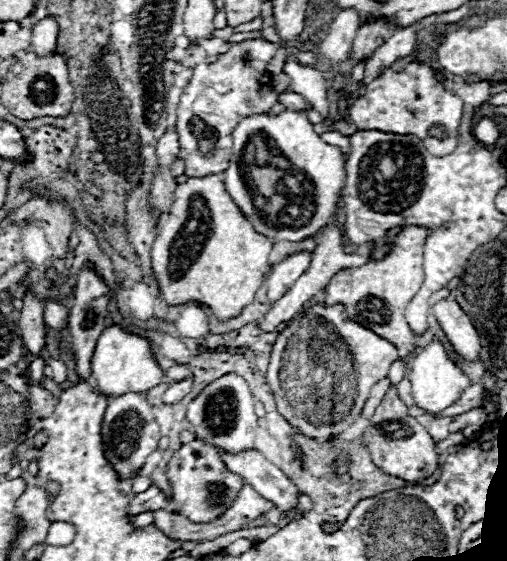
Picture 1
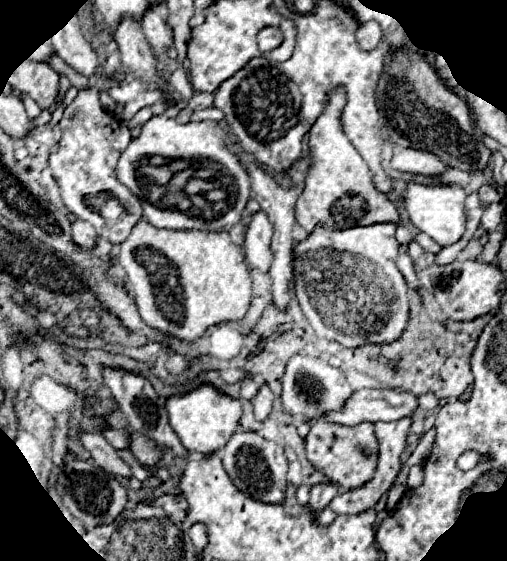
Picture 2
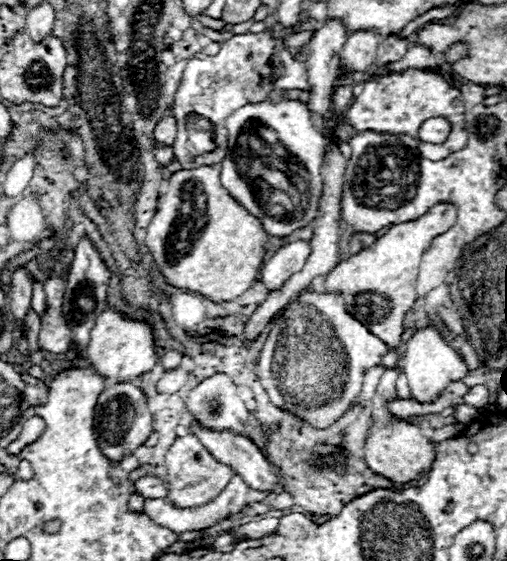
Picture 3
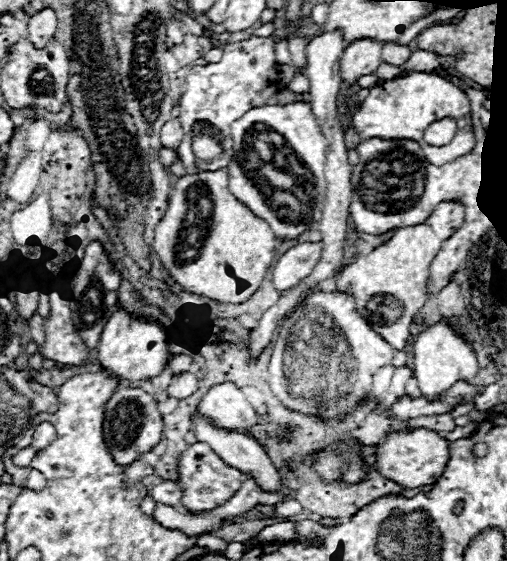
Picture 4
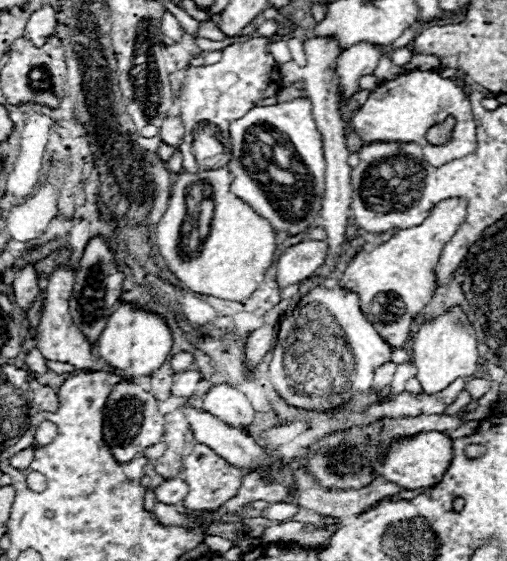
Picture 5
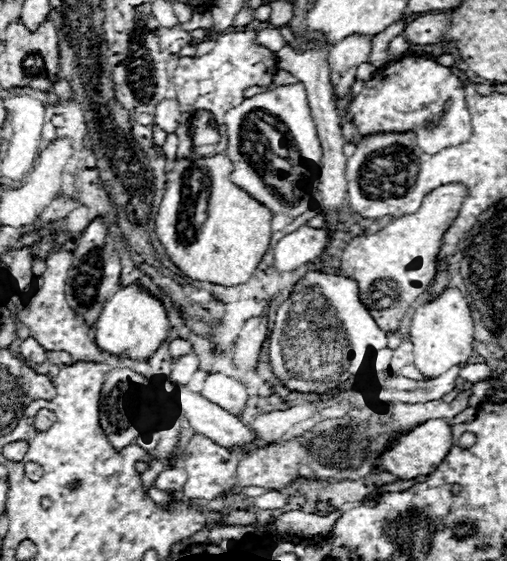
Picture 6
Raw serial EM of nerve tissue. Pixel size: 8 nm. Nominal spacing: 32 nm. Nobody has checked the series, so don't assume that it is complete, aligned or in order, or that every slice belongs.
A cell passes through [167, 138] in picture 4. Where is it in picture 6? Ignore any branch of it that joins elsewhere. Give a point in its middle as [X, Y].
[168, 112]

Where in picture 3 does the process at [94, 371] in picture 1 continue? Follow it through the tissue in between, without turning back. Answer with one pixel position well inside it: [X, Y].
[121, 348]

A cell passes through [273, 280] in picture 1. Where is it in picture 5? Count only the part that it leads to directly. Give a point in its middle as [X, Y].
[298, 262]

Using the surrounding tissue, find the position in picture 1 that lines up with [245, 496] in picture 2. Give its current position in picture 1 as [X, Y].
[101, 443]

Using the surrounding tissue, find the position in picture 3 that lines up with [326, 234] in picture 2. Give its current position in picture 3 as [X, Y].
[334, 308]

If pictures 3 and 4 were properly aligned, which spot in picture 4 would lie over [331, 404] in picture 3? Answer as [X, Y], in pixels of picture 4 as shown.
[340, 408]

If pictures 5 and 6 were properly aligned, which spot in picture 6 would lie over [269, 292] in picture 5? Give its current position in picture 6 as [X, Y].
[265, 280]

